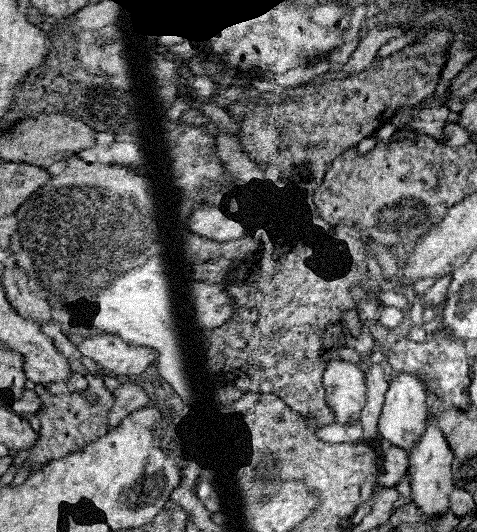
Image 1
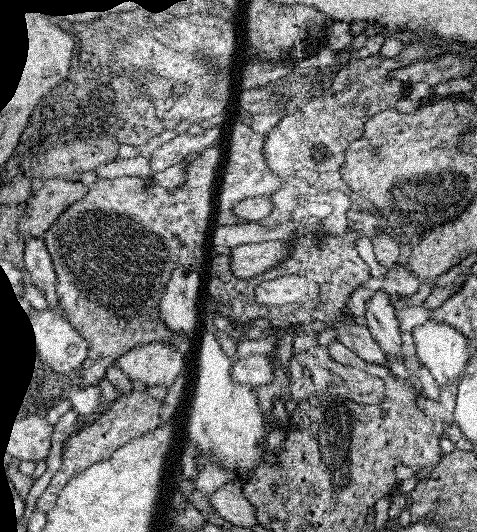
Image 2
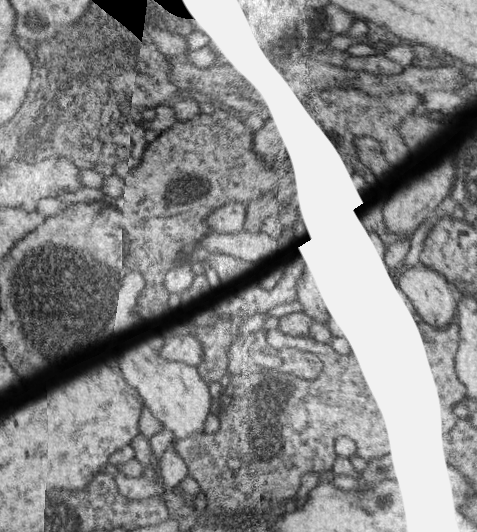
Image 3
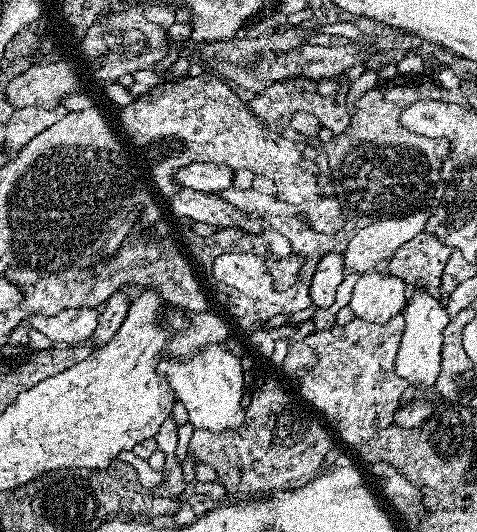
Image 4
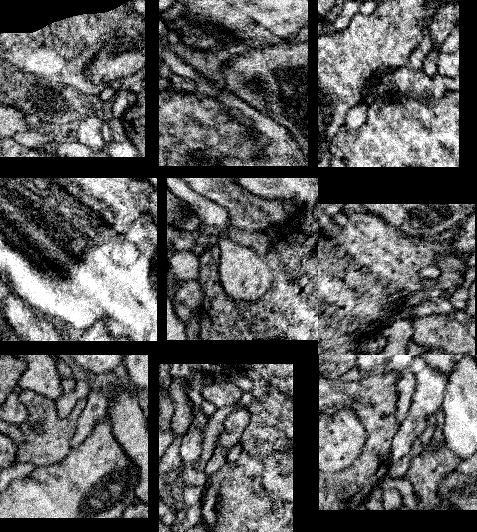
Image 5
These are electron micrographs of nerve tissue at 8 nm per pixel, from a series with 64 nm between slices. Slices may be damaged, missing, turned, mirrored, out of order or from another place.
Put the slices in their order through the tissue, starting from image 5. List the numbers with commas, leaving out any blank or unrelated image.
5, 1, 2, 3, 4

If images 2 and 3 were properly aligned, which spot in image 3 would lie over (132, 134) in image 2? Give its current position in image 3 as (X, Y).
(79, 157)

